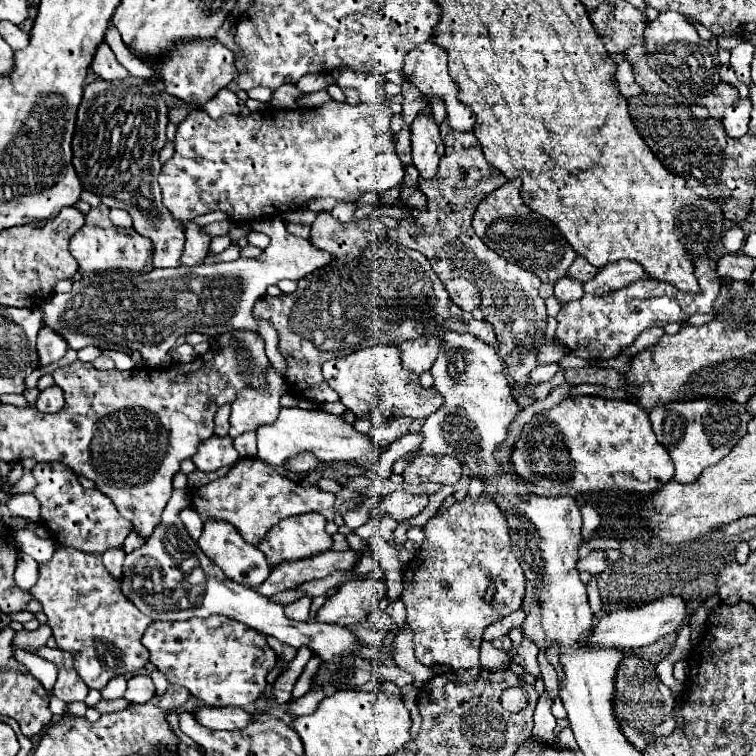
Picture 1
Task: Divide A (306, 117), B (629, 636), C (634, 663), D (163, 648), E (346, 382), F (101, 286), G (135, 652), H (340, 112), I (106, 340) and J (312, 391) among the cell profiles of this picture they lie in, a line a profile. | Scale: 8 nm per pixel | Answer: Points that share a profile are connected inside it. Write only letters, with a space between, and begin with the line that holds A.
A H
B
C
D
E
F I
G
J

